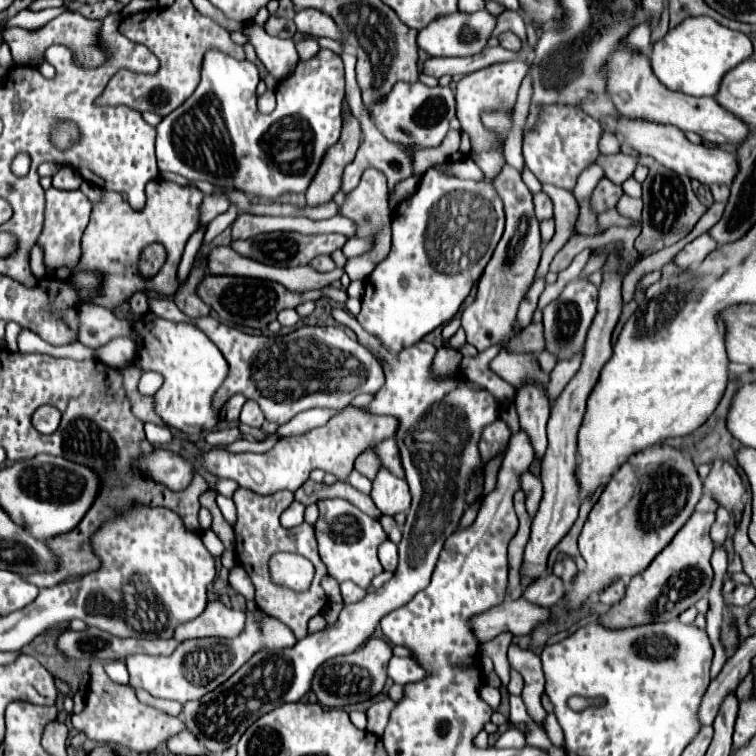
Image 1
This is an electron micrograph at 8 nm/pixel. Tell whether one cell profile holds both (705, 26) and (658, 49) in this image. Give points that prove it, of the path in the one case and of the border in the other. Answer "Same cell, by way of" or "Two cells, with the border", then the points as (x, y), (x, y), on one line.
Same cell, by way of (681, 34), (670, 52)

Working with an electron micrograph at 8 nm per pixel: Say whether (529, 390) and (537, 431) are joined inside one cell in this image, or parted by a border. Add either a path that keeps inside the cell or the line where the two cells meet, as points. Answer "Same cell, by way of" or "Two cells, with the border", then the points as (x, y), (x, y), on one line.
Same cell, by way of (535, 393), (540, 422), (538, 431)

